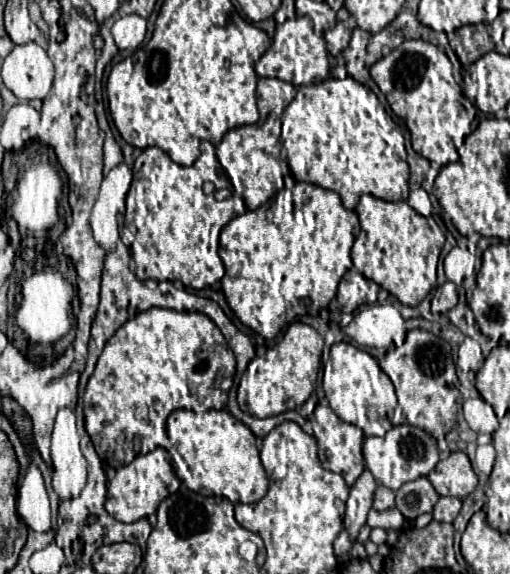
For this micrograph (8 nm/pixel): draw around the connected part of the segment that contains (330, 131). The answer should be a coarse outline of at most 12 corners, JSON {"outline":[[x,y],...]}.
{"outline":[[353,78],[299,86],[281,117],[293,178],[407,200],[405,138]]}

